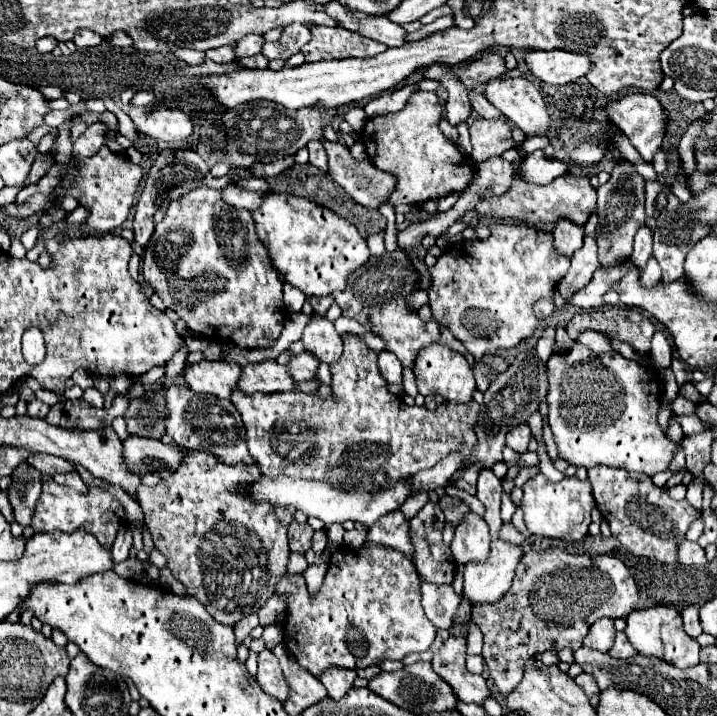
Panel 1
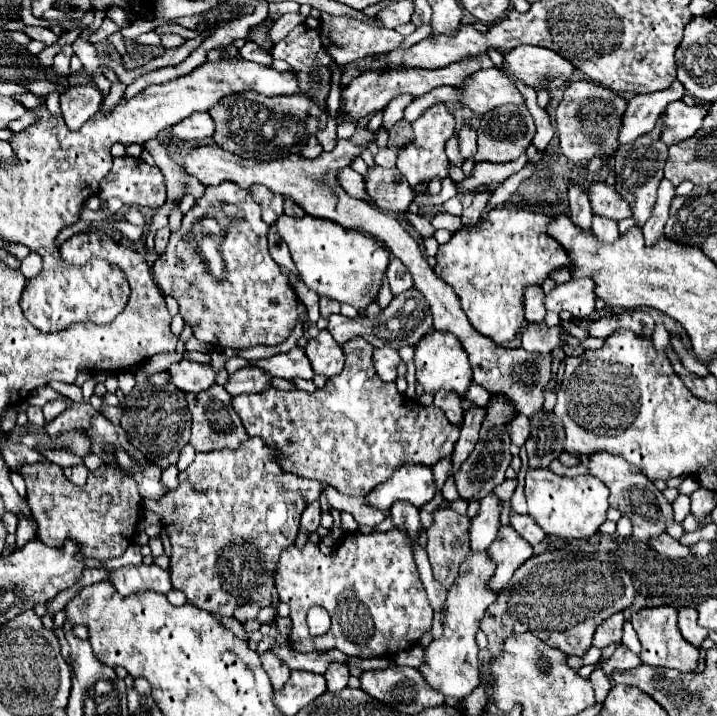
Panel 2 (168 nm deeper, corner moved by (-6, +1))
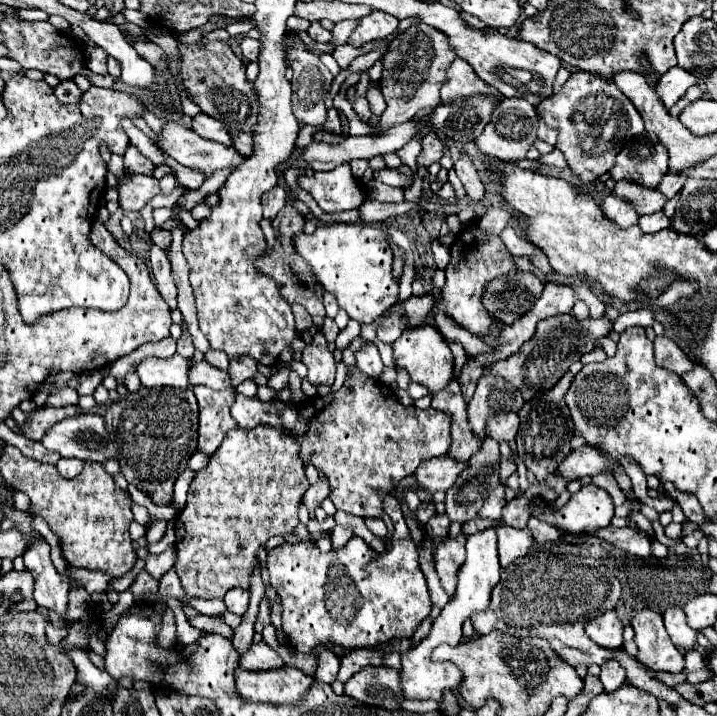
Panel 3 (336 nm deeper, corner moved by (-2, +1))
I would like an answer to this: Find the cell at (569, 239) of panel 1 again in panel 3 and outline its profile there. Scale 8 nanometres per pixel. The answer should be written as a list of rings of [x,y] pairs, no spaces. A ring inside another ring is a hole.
[[[576,70],[560,88],[560,92],[542,100],[536,114],[548,128],[558,130],[556,148],[566,156],[568,166],[582,182],[592,182],[600,174],[610,172],[618,148],[636,134],[644,132],[644,122],[634,104],[610,82],[600,76]]]

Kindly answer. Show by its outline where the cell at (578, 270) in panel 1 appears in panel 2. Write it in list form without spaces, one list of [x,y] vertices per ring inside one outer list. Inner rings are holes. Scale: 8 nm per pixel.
[[[594,216],[592,232],[598,238],[598,242],[614,242],[620,236],[616,222],[608,220],[608,218],[600,218],[600,216]]]

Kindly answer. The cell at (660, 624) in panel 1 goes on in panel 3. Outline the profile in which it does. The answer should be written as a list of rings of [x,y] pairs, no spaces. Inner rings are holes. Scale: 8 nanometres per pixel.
[[[648,608],[640,610],[632,618],[632,628],[636,632],[634,642],[638,644],[638,662],[656,672],[684,670],[684,656],[674,648],[670,636],[666,636],[666,628],[658,612]]]

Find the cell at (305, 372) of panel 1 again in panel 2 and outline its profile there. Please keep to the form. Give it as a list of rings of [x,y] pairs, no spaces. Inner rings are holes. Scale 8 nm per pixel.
[[[292,348],[286,354],[276,354],[272,358],[256,360],[252,364],[280,378],[306,378],[306,380],[314,378],[314,370],[310,368],[310,360],[306,360],[302,348]]]

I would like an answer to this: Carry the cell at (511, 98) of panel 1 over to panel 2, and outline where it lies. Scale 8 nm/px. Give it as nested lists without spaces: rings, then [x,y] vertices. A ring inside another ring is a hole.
[[[488,68],[484,72],[476,72],[474,76],[470,76],[470,80],[464,82],[462,102],[474,112],[486,114],[492,108],[502,106],[504,102],[524,106],[524,96],[502,70]]]

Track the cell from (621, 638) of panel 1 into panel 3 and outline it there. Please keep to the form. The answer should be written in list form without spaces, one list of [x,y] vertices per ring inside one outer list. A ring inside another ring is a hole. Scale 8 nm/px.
[[[608,660],[606,664],[602,664],[600,680],[602,680],[606,692],[614,692],[616,688],[620,688],[624,684],[626,672],[624,672],[624,668],[616,660]]]

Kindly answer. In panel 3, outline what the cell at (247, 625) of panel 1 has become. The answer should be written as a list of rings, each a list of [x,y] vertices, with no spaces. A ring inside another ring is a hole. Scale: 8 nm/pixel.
[[[234,588],[234,590],[230,590],[230,592],[224,596],[224,604],[226,604],[226,608],[228,608],[230,612],[242,616],[242,614],[246,612],[246,608],[248,608],[248,598],[250,598],[248,590],[244,590],[244,588]]]

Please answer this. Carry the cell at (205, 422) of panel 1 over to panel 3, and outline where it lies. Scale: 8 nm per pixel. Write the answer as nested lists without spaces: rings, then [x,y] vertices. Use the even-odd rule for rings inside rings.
[[[198,386],[194,388],[194,394],[200,404],[198,450],[206,456],[212,456],[226,432],[238,426],[236,420],[230,416],[230,406],[236,398],[236,390],[228,388],[222,392],[214,392],[206,386]]]

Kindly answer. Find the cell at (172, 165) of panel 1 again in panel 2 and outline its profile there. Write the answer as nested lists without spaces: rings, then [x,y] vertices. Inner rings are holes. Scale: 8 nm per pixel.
[[[168,226],[156,232],[156,236],[154,236],[154,250],[156,250],[156,254],[162,254],[166,250],[168,236],[170,236],[170,228]]]

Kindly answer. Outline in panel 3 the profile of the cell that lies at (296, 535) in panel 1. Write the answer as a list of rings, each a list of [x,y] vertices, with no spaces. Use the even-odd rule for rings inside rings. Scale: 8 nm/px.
[[[318,480],[316,484],[312,484],[308,490],[306,490],[306,494],[304,494],[304,504],[306,504],[306,508],[312,512],[312,510],[316,510],[318,506],[320,506],[320,502],[324,500],[324,498],[328,498],[330,496],[330,484],[328,484],[328,480]]]

